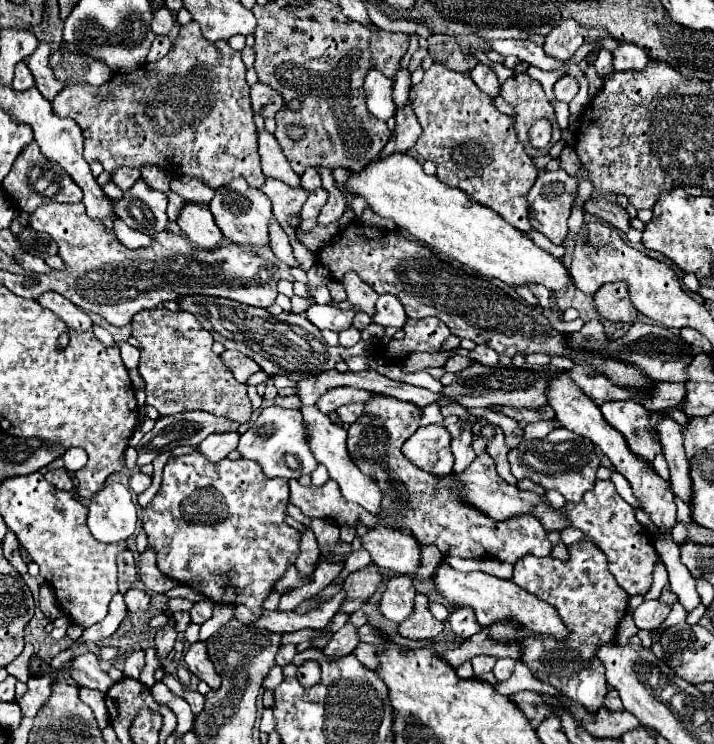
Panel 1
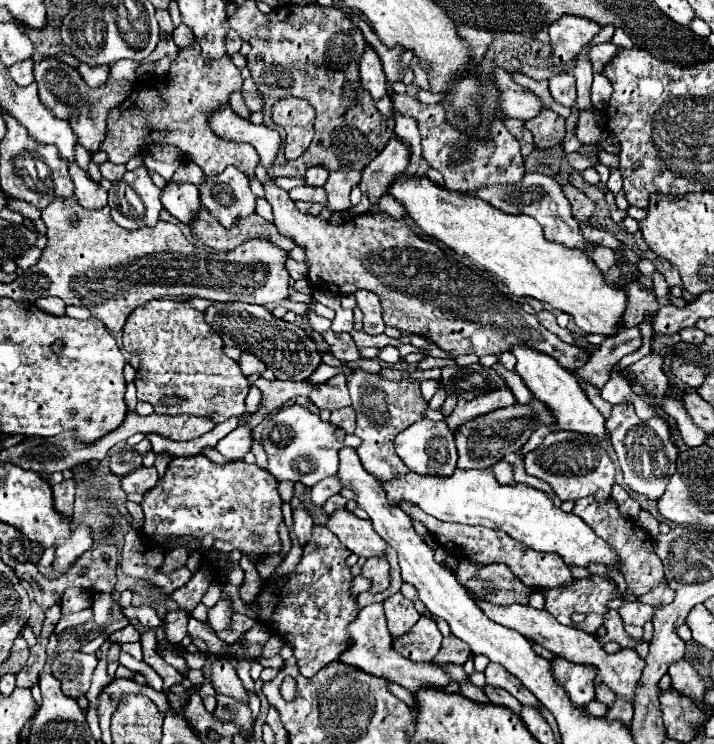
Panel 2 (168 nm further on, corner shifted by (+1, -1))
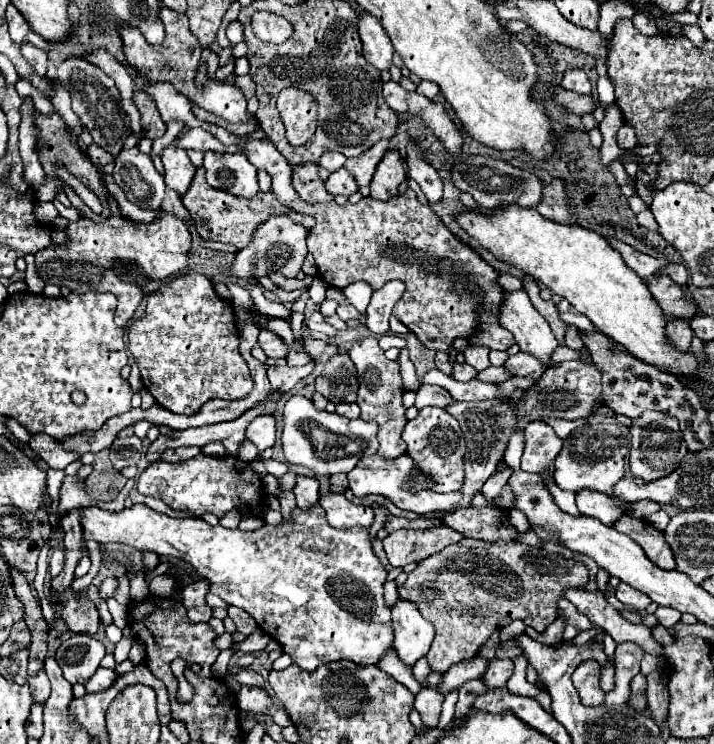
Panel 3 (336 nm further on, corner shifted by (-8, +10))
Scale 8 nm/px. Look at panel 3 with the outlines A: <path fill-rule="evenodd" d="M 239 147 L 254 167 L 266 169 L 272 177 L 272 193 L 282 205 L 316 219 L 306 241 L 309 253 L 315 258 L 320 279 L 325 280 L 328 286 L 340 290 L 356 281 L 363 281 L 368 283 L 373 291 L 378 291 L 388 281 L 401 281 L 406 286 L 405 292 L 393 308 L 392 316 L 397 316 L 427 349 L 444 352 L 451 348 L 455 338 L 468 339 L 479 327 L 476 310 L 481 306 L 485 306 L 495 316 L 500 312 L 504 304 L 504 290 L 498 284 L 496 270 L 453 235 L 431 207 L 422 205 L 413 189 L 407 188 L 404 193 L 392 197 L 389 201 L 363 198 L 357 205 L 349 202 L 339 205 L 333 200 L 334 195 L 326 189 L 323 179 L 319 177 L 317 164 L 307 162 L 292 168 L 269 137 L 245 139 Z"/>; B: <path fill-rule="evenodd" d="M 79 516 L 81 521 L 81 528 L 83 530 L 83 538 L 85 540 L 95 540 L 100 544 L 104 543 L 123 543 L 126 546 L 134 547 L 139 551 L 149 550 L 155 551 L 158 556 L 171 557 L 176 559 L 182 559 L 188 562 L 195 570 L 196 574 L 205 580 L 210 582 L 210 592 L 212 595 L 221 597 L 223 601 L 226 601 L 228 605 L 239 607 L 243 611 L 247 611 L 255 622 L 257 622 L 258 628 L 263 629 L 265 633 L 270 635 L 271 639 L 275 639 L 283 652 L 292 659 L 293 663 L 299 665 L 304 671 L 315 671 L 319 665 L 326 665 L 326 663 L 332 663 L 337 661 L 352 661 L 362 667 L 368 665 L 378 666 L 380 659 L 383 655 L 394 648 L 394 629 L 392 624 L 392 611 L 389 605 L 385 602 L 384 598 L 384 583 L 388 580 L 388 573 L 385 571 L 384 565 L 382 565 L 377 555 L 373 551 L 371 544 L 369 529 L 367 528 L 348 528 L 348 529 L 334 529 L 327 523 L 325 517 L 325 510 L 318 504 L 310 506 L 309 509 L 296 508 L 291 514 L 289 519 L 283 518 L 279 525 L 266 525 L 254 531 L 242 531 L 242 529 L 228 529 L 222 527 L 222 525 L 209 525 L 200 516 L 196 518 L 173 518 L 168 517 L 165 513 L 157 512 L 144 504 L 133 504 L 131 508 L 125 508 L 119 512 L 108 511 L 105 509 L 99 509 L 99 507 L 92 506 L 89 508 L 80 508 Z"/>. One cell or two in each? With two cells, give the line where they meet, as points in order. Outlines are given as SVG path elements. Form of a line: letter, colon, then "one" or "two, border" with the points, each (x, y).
A: two, border (292, 168), (290, 178), (292, 188), (306, 203), (315, 204), (329, 200), (333, 201)
B: one

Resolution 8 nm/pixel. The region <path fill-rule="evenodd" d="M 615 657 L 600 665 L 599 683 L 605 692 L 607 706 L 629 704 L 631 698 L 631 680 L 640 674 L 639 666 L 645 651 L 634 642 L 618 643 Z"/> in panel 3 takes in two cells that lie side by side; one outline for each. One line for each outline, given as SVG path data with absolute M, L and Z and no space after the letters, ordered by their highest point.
M634 642L618 643L614 651L614 686L605 694L604 704L621 706L629 704L631 698L631 680L640 674L639 666L645 651Z
M607 659L603 665L600 665L599 683L601 689L607 694L614 686L614 662Z

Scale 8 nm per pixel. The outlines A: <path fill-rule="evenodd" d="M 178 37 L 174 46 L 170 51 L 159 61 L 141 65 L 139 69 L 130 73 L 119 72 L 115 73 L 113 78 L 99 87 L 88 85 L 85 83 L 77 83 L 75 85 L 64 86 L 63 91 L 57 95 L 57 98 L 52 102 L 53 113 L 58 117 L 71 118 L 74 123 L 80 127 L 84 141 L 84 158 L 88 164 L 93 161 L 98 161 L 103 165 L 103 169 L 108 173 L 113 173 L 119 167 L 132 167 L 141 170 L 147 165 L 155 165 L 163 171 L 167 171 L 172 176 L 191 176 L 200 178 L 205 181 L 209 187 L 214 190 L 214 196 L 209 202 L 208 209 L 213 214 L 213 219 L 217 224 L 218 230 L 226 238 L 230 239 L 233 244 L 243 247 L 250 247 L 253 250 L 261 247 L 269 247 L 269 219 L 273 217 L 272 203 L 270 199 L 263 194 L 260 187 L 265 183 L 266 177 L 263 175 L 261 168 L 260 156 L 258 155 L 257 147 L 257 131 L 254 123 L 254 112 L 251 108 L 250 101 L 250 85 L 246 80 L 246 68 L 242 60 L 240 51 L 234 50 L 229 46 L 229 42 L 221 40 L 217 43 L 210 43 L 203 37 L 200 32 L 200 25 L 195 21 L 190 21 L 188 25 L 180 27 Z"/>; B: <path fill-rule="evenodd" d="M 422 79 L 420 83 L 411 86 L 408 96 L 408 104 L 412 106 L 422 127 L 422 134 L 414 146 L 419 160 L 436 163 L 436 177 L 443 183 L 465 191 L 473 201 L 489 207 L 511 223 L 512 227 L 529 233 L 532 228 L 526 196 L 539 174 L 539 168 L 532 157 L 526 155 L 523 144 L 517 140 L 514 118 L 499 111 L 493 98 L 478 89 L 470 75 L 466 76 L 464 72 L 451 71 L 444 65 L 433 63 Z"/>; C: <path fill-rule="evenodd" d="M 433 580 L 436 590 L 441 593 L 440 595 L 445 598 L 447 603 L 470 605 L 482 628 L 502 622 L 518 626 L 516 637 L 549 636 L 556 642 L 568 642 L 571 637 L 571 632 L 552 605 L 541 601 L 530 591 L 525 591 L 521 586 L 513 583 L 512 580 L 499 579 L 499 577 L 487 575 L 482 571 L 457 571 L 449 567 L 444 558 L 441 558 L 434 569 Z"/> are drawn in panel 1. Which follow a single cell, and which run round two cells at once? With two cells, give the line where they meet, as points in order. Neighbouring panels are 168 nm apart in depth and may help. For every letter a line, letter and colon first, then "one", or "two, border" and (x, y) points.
A: two, border (259, 189), (238, 175), (235, 178), (230, 178), (214, 190)
B: one
C: one

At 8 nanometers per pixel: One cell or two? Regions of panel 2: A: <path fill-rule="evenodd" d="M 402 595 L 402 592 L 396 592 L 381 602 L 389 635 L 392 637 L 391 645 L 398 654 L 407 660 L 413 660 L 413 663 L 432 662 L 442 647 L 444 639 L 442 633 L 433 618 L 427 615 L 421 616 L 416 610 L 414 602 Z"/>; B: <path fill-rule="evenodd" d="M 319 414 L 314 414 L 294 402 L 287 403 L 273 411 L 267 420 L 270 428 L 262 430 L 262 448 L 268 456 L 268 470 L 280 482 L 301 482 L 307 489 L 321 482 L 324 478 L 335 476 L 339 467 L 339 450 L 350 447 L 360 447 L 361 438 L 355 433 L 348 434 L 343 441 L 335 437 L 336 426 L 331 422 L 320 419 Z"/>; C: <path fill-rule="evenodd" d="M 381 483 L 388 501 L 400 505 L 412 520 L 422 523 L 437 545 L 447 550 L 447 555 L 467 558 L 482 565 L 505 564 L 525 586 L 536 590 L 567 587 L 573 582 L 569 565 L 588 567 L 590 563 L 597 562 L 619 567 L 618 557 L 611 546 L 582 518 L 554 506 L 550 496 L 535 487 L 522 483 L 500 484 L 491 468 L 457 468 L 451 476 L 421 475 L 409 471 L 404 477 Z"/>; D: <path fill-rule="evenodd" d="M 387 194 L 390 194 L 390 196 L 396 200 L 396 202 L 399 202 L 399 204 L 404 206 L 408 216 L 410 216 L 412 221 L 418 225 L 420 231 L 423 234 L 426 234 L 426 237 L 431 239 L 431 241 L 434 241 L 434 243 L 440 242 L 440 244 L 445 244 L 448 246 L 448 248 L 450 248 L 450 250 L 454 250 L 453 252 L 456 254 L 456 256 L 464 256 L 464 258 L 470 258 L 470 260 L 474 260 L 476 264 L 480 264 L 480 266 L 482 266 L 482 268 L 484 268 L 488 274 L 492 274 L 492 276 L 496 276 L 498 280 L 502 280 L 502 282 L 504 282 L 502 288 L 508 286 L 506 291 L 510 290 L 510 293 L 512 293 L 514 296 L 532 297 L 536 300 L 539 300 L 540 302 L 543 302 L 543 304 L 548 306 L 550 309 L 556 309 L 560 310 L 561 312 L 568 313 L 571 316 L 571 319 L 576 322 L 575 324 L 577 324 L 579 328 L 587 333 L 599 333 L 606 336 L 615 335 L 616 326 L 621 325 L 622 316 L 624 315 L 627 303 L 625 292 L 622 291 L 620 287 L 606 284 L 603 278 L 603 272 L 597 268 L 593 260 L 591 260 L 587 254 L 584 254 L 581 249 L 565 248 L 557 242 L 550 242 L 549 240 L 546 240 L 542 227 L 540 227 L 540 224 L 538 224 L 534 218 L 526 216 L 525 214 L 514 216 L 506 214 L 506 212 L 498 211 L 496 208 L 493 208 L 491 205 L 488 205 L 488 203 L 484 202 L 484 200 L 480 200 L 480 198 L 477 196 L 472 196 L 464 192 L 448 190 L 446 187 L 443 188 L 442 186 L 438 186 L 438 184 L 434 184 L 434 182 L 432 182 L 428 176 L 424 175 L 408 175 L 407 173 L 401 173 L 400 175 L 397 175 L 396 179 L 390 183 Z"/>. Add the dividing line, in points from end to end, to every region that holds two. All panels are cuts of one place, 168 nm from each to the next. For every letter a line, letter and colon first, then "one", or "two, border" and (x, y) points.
A: two, border (420, 614), (412, 627), (396, 638), (392, 638)
B: one
C: two, border (398, 504), (411, 502), (442, 521), (503, 530), (538, 551), (555, 552), (568, 565)
D: one

